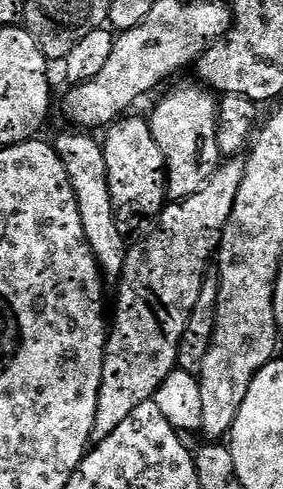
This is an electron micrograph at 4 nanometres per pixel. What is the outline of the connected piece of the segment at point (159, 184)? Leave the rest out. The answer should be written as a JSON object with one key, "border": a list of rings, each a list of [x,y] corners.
{"border":[[[126,115],[105,130],[102,141],[104,163],[108,167],[108,187],[112,191],[114,214],[126,217],[157,218],[168,204],[166,160],[152,139],[149,120],[145,116]]]}

